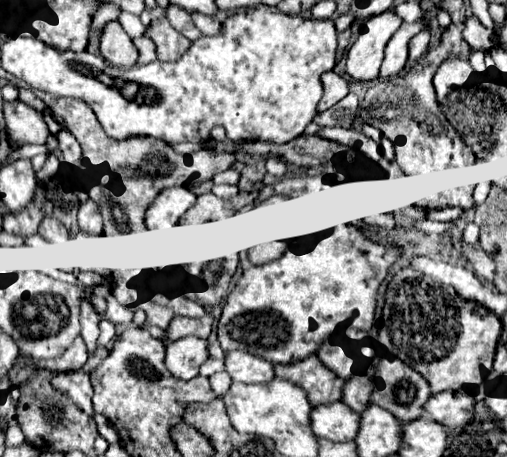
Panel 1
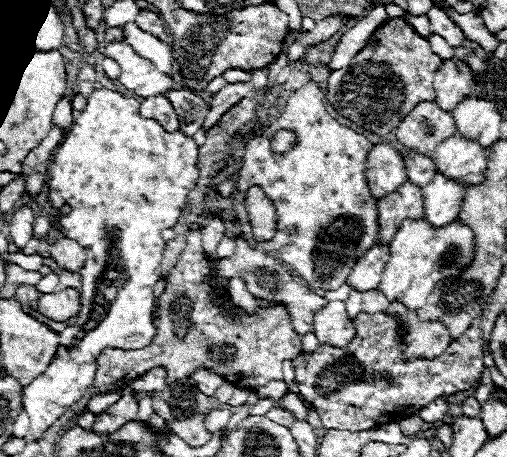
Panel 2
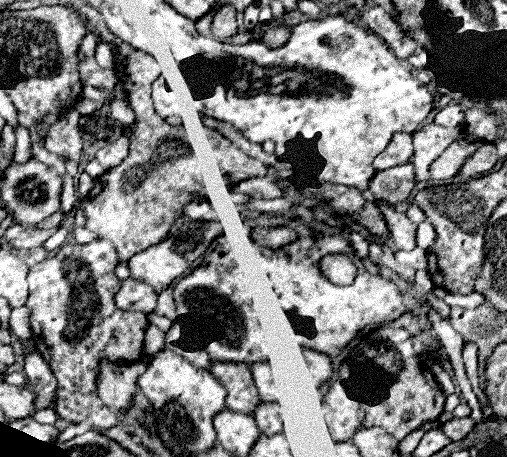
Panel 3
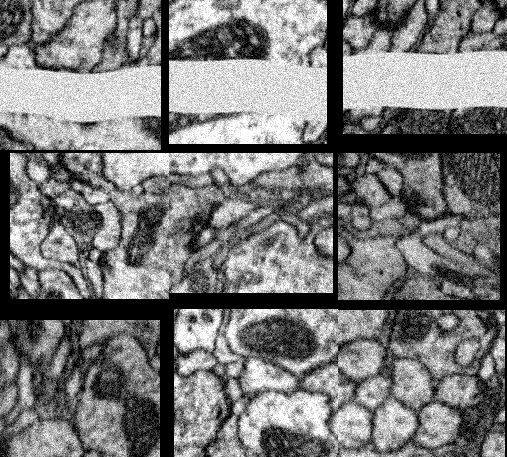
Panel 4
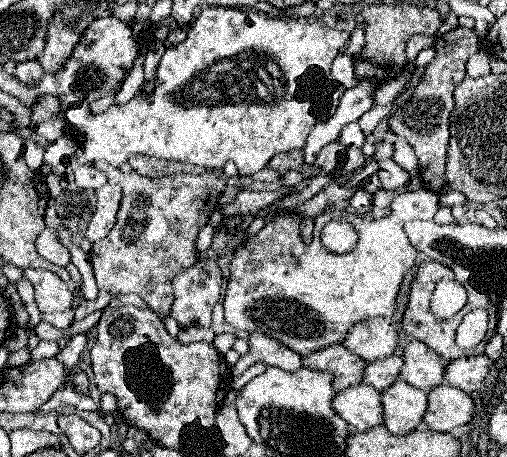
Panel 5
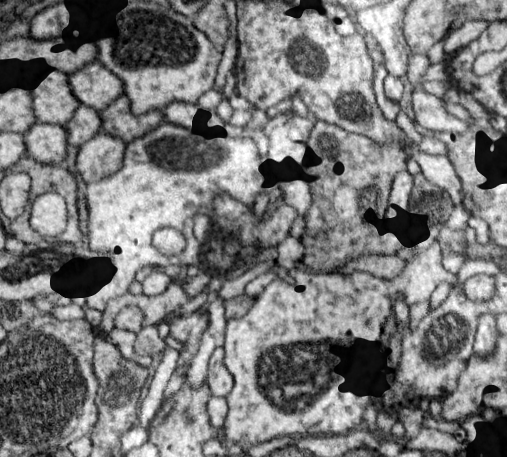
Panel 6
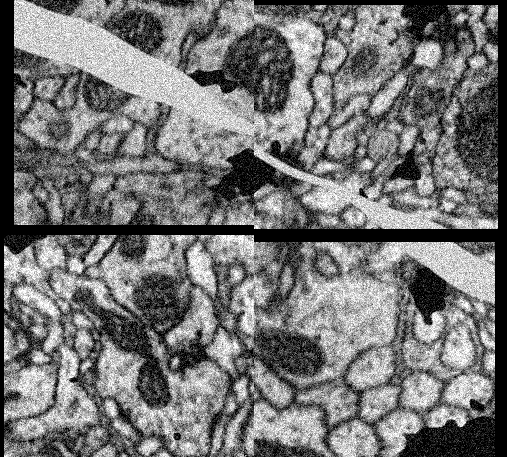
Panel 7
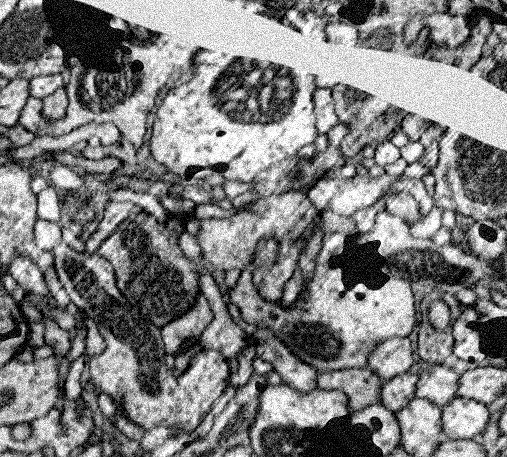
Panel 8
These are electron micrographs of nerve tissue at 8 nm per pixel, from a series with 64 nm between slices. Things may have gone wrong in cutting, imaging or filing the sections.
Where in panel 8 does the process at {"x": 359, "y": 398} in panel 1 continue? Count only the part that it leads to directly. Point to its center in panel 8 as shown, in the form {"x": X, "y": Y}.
{"x": 397, "y": 393}

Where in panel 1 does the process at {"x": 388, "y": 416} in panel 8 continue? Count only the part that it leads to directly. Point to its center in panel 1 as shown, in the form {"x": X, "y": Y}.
{"x": 337, "y": 423}

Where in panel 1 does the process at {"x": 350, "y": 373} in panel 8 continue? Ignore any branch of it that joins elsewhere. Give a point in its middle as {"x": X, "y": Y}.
{"x": 322, "y": 384}

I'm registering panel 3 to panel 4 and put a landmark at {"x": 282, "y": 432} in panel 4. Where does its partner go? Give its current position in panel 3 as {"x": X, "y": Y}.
{"x": 179, "y": 403}

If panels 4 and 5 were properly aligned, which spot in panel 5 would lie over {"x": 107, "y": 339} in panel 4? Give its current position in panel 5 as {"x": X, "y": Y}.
{"x": 119, "y": 303}

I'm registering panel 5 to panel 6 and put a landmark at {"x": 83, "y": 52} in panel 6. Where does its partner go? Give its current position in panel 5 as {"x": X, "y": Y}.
{"x": 369, "y": 445}

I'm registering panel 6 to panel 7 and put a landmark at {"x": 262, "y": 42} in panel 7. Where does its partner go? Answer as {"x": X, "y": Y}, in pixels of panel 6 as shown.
{"x": 291, "y": 404}

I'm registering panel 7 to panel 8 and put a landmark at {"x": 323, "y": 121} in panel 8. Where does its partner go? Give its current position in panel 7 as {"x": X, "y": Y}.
{"x": 318, "y": 113}

